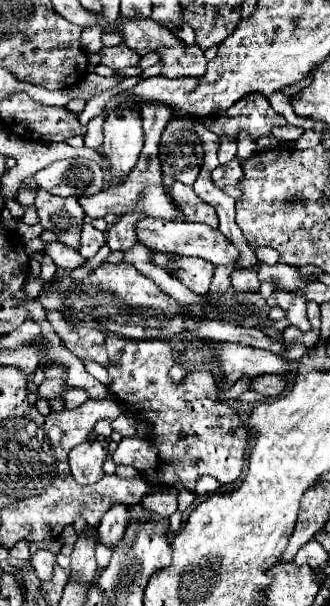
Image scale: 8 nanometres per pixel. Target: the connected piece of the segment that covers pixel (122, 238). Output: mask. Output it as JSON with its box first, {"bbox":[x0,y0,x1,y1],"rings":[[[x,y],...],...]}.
{"bbox":[108,214,138,250],"rings":[[[124,214],[118,218],[116,224],[110,226],[108,230],[108,246],[110,250],[128,250],[136,242],[136,234],[132,230],[132,222],[138,220],[138,214]]]}

